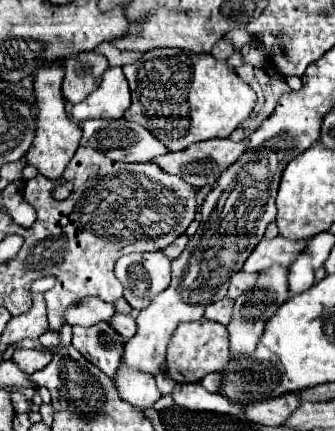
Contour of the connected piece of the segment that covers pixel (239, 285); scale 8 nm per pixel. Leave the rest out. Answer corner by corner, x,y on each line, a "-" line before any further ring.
244,271
234,273
232,279
230,279
228,297
230,297
230,299
236,299
236,297
240,297
244,291
248,291
250,287
254,287
254,283
258,281
258,275
260,275
260,273
244,273

